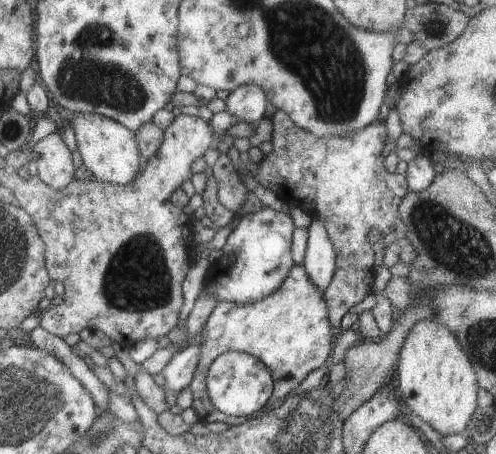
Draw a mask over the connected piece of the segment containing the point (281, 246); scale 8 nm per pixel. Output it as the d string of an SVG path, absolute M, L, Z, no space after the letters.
M263 207L257 212L246 214L240 218L240 224L228 237L222 257L210 264L204 287L217 299L217 302L229 301L241 304L261 300L268 294L278 291L282 282L288 277L292 266L295 265L292 257L294 232L294 220L290 213L285 214L284 212L276 212L269 207Z

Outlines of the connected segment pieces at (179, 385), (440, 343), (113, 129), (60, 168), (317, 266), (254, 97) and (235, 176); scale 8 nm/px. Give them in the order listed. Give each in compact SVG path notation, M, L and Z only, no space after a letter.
M192 342L186 349L178 351L168 365L158 368L166 379L164 385L166 394L169 394L170 391L178 394L192 383L200 354L201 347Z
M434 316L414 324L406 336L399 353L395 375L400 379L402 403L409 407L414 415L422 417L422 420L440 435L458 435L469 431L473 414L478 409L477 393L480 386L477 375L456 336Z
M75 113L69 124L76 135L78 151L82 155L84 166L97 180L114 185L130 185L139 172L142 158L134 131L122 126L109 117L93 113Z
M51 133L30 145L30 154L38 167L38 177L44 184L62 189L74 179L76 169L72 154L60 134Z
M312 219L307 230L309 238L303 266L310 281L324 292L335 274L335 249L327 229L317 219Z
M254 84L238 86L225 102L230 112L228 117L246 123L261 121L269 104L264 90Z
M227 154L220 155L212 170L218 182L218 199L223 207L237 214L249 192Z

